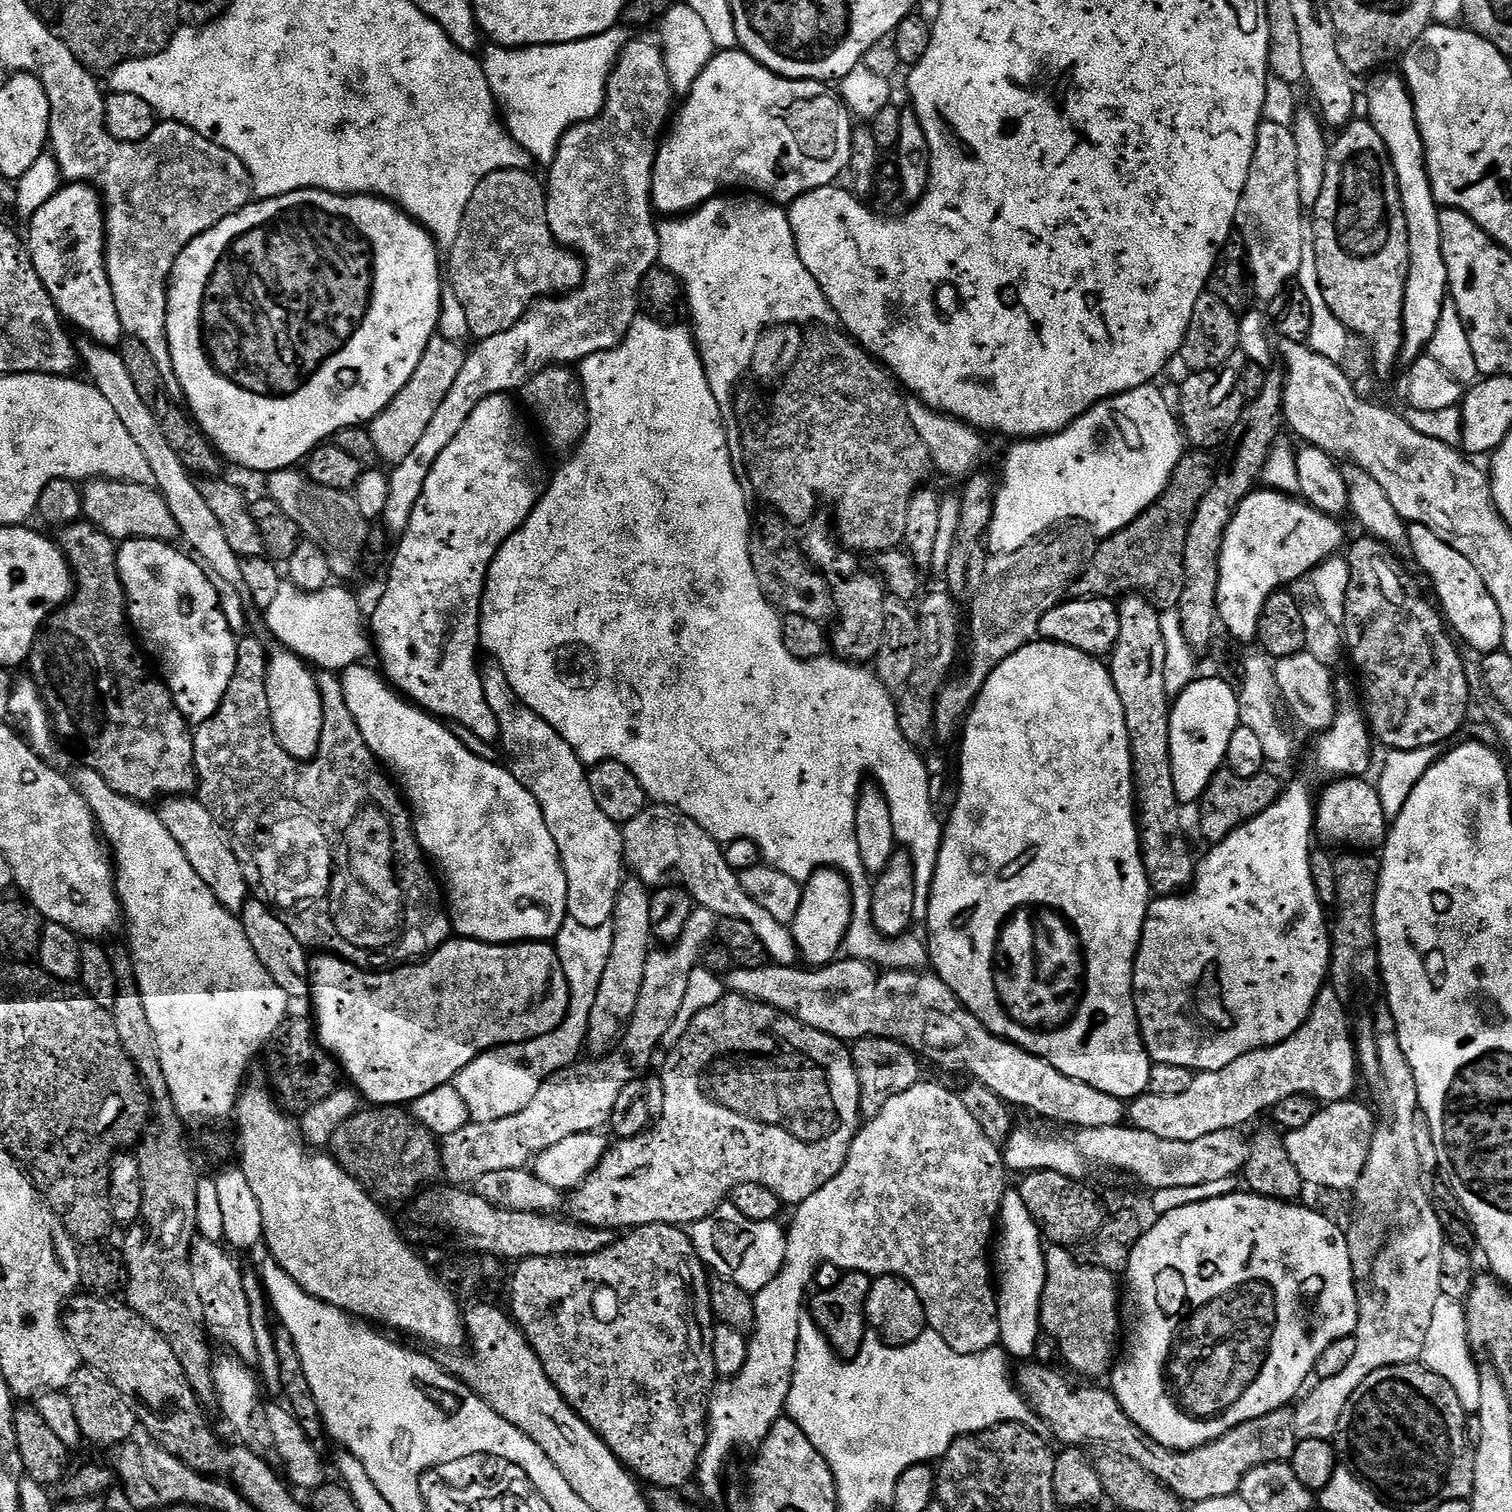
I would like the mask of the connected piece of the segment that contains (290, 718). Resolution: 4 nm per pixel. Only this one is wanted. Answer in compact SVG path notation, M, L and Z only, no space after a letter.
M280 646L268 657L268 666L264 673L264 699L266 716L270 721L274 734L286 750L296 760L313 760L320 751L320 739L324 726L324 711L320 688L316 684L316 676L300 657Z

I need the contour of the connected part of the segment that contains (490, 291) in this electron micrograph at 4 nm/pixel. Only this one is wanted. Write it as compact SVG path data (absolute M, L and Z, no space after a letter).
M504 169L498 170L496 173L490 174L479 182L478 188L470 197L469 205L466 206L464 217L462 218L462 230L458 230L458 238L454 242L454 246L450 249L449 258L446 260L446 276L452 279L450 291L458 298L458 302L462 302L462 310L466 314L466 322L470 322L470 333L477 341L486 338L494 338L494 334L502 334L506 330L510 330L510 326L514 326L527 314L529 308L541 298L551 297L553 294L567 294L575 292L581 284L584 283L584 261L576 255L575 252L563 247L554 238L554 234L550 230L550 222L546 214L546 206L548 198L546 188L543 183L540 184L531 176L532 172L525 169Z

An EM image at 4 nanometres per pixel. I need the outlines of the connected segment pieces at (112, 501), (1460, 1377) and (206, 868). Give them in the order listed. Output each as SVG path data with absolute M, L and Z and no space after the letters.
M128 480L87 481L84 494L83 519L98 526L109 538L117 542L126 540L163 540L172 542L180 536L180 527L166 506L166 498L155 487L147 484L131 484Z
M1440 1295L1434 1302L1434 1322L1430 1322L1430 1330L1426 1330L1426 1346L1422 1363L1434 1374L1438 1374L1450 1386L1454 1386L1454 1394L1458 1394L1458 1402L1462 1402L1465 1413L1474 1414L1478 1410L1480 1396L1481 1365L1476 1364L1474 1349L1468 1343L1468 1313L1465 1305L1454 1298Z
M191 795L173 796L165 799L160 806L158 815L162 826L166 826L174 842L182 846L182 854L186 854L190 866L194 866L198 878L210 886L214 898L218 898L226 910L237 914L243 912L244 904L250 899L248 878L244 875L244 868L238 862L224 829L217 824L210 810L206 810L206 806Z

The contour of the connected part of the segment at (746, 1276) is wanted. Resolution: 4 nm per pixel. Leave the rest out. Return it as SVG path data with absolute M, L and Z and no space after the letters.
M725 1202L704 1220L691 1225L690 1235L696 1253L717 1277L733 1280L739 1288L755 1294L775 1278L784 1265L786 1232L778 1225L776 1220L750 1222L750 1218L742 1218L742 1214L734 1210L731 1202Z

